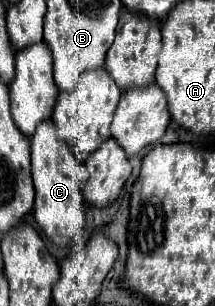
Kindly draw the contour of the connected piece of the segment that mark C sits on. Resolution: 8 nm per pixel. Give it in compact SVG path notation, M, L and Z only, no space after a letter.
M46 119L38 125L34 135L30 137L32 143L32 179L36 189L36 201L34 201L34 217L36 223L44 229L46 237L66 247L74 235L80 233L84 227L84 197L82 197L82 185L88 179L88 173L84 165L70 153L66 141L62 141L54 129L54 121Z

